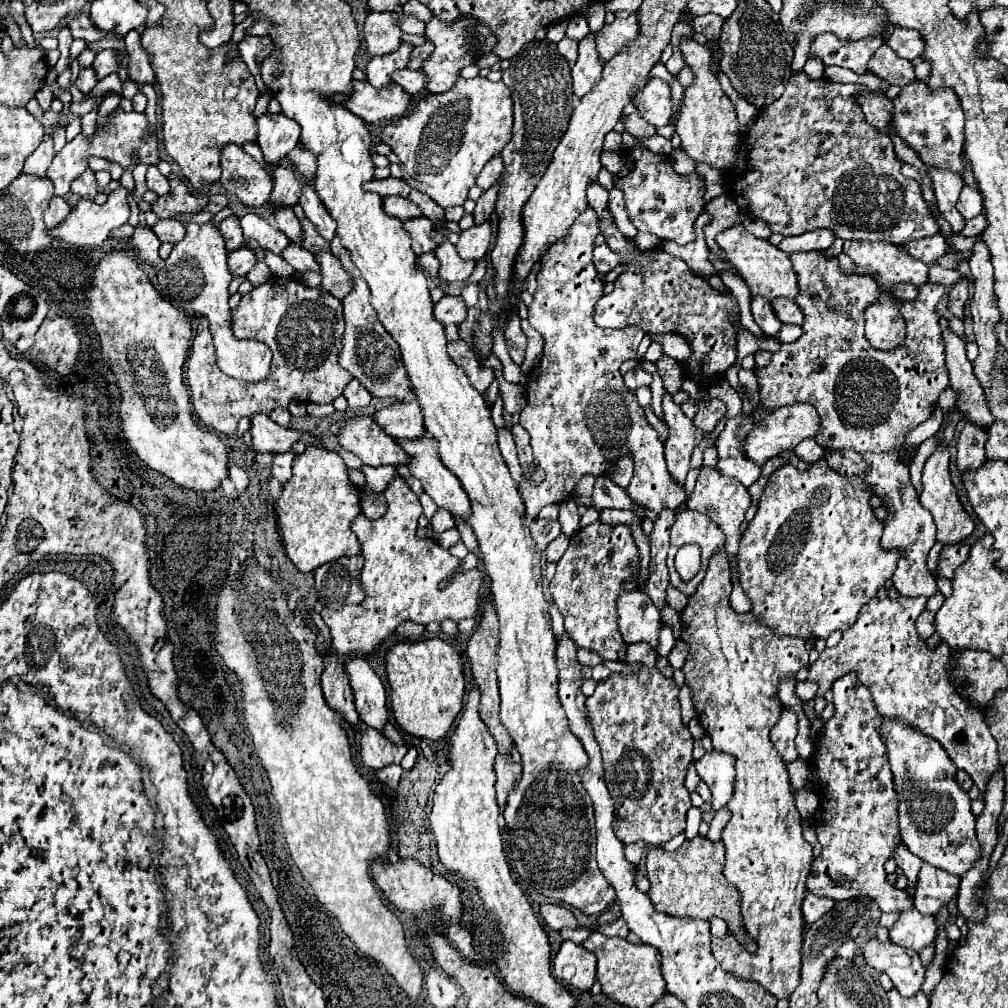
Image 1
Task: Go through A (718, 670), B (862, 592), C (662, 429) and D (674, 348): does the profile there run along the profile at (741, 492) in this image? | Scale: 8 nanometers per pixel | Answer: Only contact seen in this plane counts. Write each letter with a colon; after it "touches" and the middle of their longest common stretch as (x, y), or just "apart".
A: touches (726, 552)
B: touches (739, 544)
C: apart
D: apart

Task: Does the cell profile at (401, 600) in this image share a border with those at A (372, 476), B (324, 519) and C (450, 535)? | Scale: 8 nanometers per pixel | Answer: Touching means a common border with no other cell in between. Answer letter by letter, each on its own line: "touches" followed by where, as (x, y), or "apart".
A: touches (388, 483)
B: touches (356, 534)
C: touches (440, 544)

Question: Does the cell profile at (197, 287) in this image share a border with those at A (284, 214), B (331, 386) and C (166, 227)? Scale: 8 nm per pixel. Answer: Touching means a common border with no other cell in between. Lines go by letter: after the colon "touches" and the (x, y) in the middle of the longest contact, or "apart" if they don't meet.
A: apart
B: touches (237, 336)
C: touches (185, 234)

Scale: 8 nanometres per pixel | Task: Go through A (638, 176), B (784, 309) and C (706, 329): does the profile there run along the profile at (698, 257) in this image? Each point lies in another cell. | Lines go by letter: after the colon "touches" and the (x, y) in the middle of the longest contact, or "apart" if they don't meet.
A: touches (693, 234)
B: apart
C: touches (677, 257)

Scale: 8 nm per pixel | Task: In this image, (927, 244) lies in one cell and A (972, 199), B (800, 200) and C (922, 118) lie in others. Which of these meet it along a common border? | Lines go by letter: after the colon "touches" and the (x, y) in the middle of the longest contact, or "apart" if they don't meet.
A: apart
B: touches (922, 238)
C: apart

